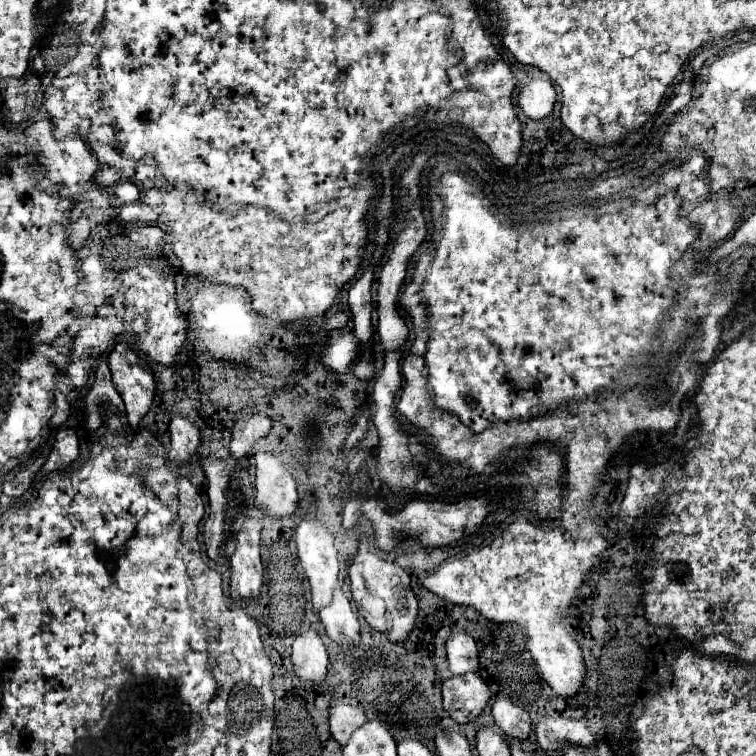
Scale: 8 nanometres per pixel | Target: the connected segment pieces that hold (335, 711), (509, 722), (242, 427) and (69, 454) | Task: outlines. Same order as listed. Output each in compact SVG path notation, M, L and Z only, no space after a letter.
M334 700L330 704L328 714L330 714L330 734L338 744L346 744L350 732L354 732L354 728L360 728L362 722L368 720L362 710L352 708L342 700Z
M506 696L494 698L492 716L494 716L494 722L500 726L500 730L508 736L526 738L532 730L532 722L530 722L528 712L524 708L520 708L518 704L514 704Z
M246 414L240 418L232 428L232 442L230 452L236 460L240 460L256 440L264 438L272 428L272 420L264 414Z
M62 428L56 434L54 448L44 464L44 470L60 470L78 458L78 438L72 428Z

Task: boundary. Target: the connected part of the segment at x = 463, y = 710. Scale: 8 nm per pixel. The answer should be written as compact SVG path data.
M476 672L452 676L442 682L444 710L458 724L472 722L490 700L490 690Z

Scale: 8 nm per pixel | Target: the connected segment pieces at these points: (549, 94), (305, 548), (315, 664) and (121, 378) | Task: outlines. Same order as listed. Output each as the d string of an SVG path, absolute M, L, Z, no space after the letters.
M544 76L528 80L528 84L524 84L518 92L520 108L528 118L534 118L534 120L546 118L552 112L554 102L556 102L554 86Z
M304 520L296 528L296 546L298 546L298 558L302 570L310 580L314 612L318 612L322 604L330 604L332 590L338 584L338 550L334 548L334 536L326 530L326 526L320 520Z
M308 628L294 638L292 664L294 664L294 674L298 678L312 680L316 684L324 680L326 666L328 666L328 654L316 630Z
M128 342L116 344L108 356L108 364L112 370L112 382L126 404L128 422L134 428L150 410L154 400L154 376L140 362L140 356L130 348Z

